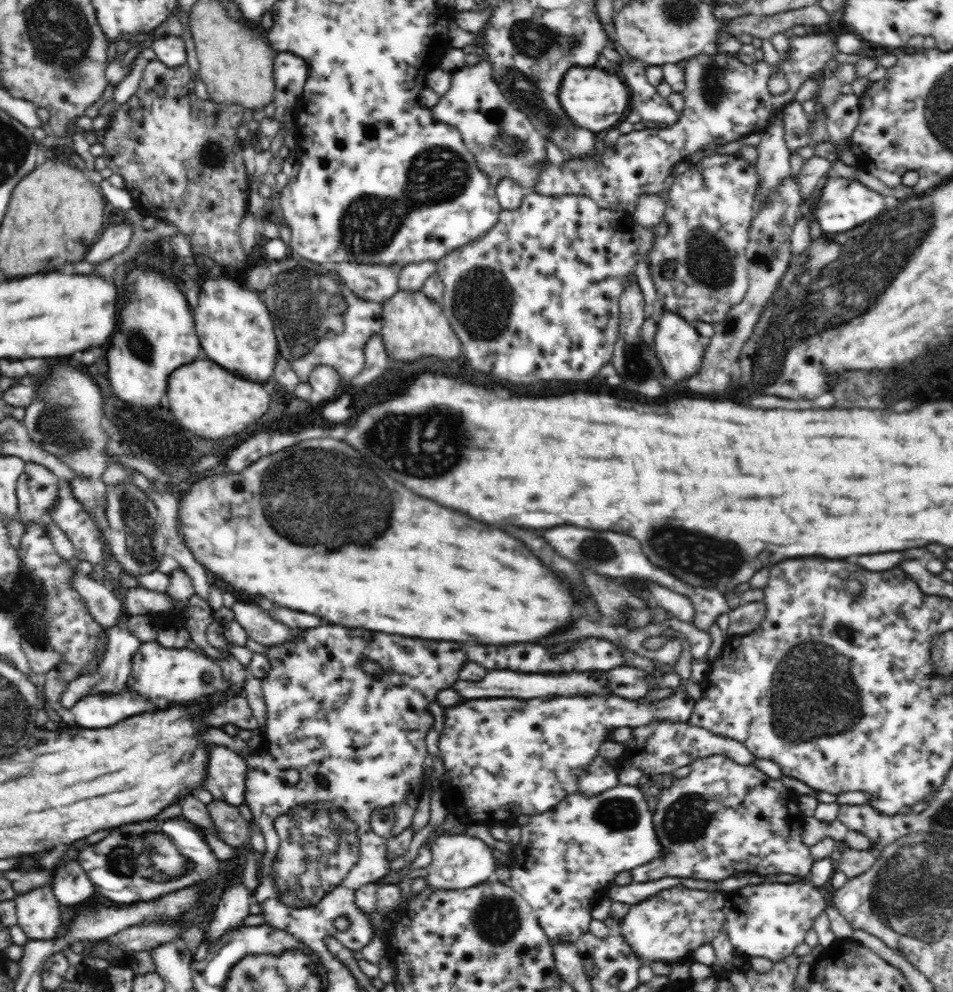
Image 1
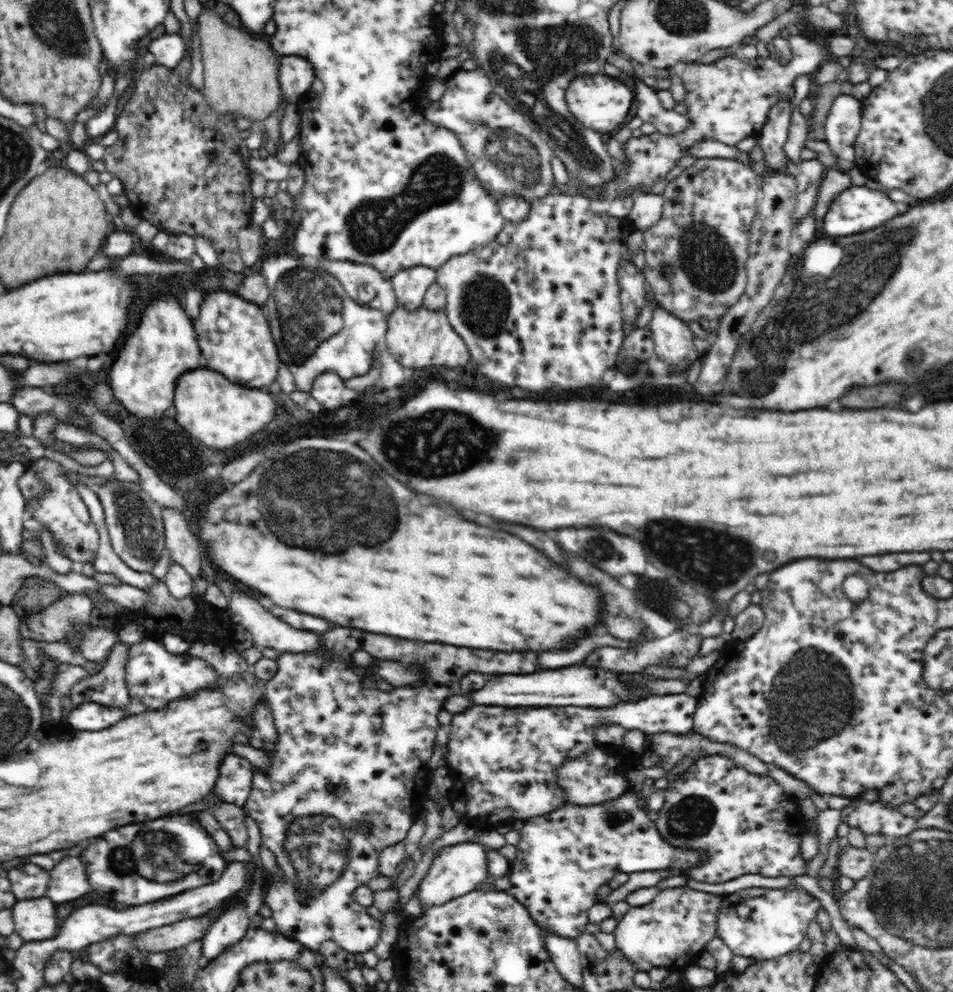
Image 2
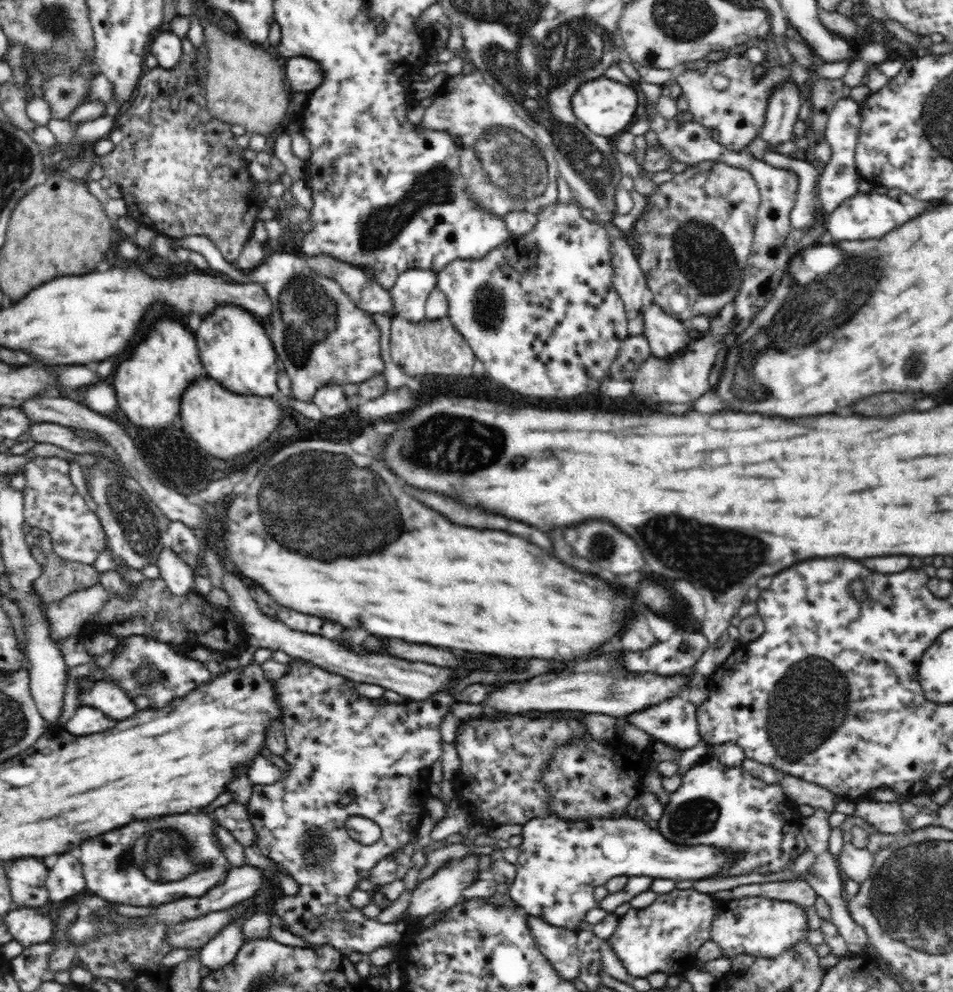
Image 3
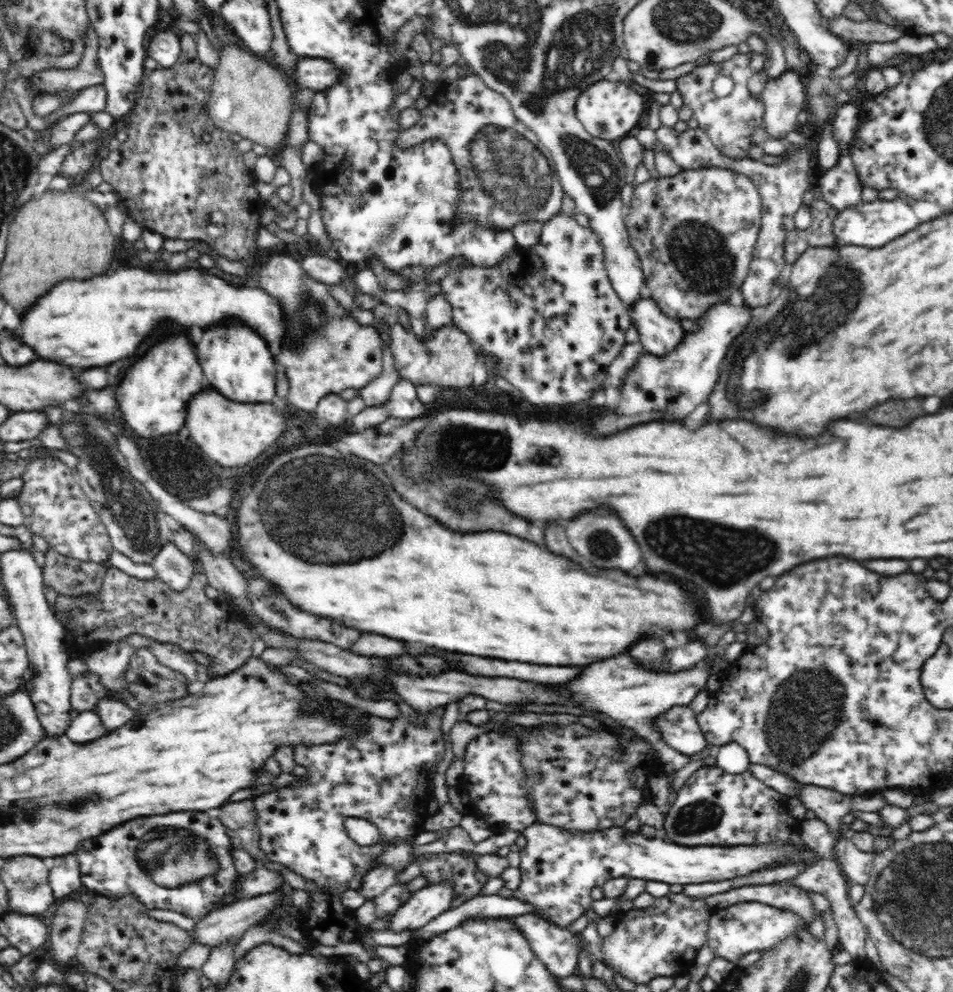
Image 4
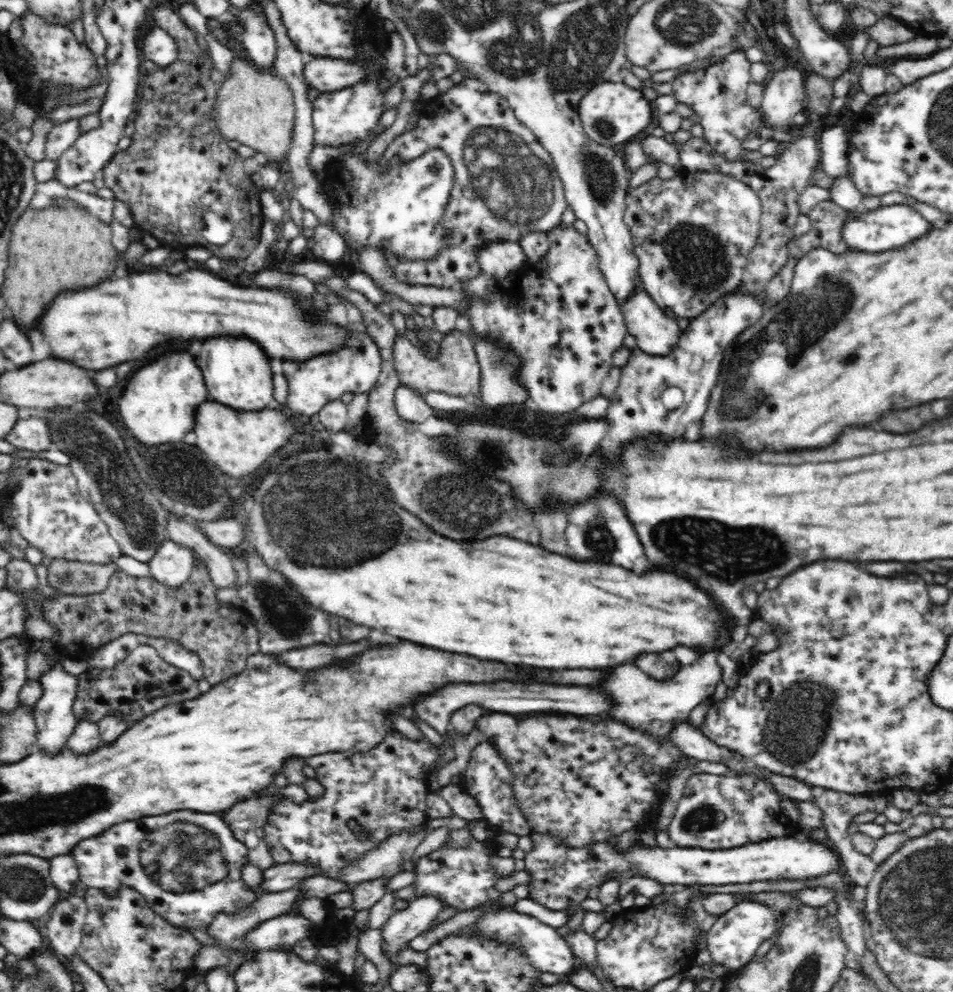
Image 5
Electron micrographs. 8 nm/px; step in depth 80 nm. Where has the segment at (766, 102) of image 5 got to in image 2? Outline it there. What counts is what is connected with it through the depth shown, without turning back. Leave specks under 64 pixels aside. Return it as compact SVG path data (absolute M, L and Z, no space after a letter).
M791 99L776 101L758 134L758 146L764 153L764 165L768 171L786 173L788 160L784 146L788 138L788 126L792 118Z

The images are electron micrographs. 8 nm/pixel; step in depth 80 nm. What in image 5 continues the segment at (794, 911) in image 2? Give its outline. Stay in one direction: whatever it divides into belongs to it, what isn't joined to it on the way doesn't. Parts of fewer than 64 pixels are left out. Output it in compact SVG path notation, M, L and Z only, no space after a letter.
M752 900L736 903L728 912L716 917L712 928L707 932L707 947L715 964L722 964L728 974L744 969L758 952L758 947L770 938L780 925L779 913L774 909Z

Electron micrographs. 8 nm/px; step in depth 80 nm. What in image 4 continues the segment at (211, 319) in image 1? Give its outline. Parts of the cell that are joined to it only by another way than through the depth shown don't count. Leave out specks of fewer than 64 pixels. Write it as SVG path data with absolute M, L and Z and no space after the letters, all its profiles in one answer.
M236 322L230 326L214 326L202 334L196 346L198 362L204 369L204 380L208 387L215 388L228 400L234 402L276 402L276 363L267 342L254 334L249 326Z

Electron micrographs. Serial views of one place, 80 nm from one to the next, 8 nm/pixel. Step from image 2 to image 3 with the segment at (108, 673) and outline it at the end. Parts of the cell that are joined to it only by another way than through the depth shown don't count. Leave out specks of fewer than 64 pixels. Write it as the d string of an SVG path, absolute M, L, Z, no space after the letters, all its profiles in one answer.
M95 680L86 690L78 691L81 704L100 709L108 718L120 722L137 714L133 699L128 696L115 682Z

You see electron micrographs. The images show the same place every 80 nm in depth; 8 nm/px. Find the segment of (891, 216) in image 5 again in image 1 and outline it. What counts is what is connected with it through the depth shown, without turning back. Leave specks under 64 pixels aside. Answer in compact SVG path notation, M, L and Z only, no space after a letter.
M833 173L828 176L826 184L821 188L821 195L818 202L815 203L815 211L813 212L813 220L818 221L821 230L832 232L832 234L840 234L846 230L852 230L864 222L870 222L874 218L880 216L882 212L886 212L886 201L884 196L877 191L864 186L858 180L850 180L839 177Z

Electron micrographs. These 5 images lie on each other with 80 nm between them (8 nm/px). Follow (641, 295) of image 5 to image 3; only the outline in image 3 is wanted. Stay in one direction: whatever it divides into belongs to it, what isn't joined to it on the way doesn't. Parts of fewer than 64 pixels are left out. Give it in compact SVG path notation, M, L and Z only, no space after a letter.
M656 303L643 312L643 335L647 338L651 354L660 358L679 355L690 340L685 322L666 314Z

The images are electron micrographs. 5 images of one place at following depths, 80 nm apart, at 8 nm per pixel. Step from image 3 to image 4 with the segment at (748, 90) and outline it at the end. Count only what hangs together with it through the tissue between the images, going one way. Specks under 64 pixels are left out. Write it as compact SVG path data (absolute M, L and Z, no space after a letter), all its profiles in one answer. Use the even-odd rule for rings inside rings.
M737 53L726 60L726 62L694 67L692 72L682 75L675 80L677 84L676 92L680 94L680 103L693 110L693 118L696 118L699 127L707 132L714 146L728 158L744 158L744 156L748 156L748 149L751 147L752 132L764 124L762 119L763 101L761 100L761 95L757 98L752 97L750 91L748 91L748 80L750 80L752 74L749 55L746 53ZM718 76L728 76L734 82L732 91L727 96L716 97L712 91L712 82Z

